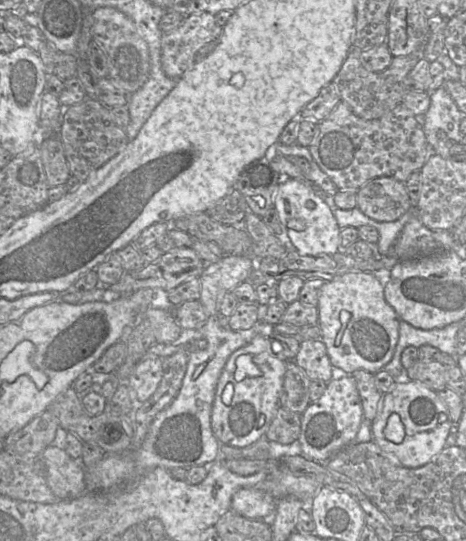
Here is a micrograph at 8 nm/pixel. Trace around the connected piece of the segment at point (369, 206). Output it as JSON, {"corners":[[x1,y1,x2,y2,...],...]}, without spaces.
{"corners":[[377,177,358,190,357,207,375,221,392,222,411,208,411,202,405,183,391,177]]}

